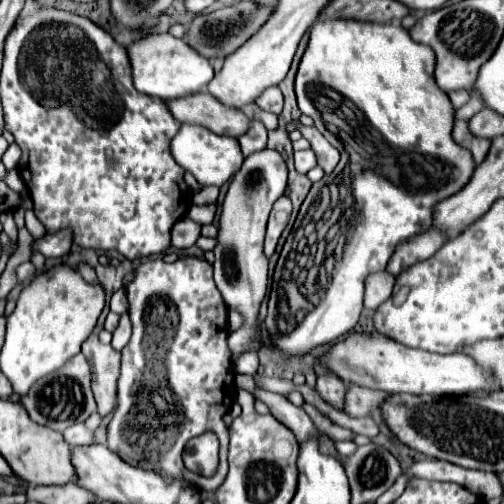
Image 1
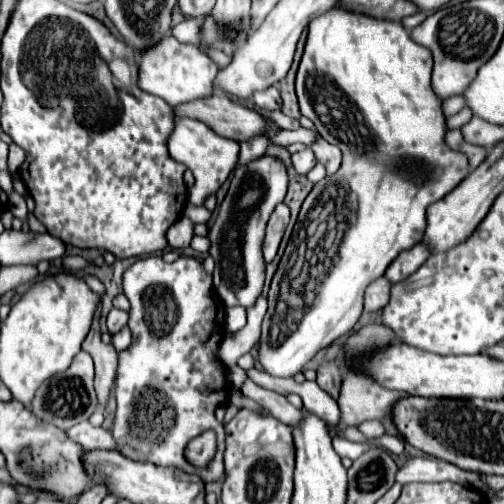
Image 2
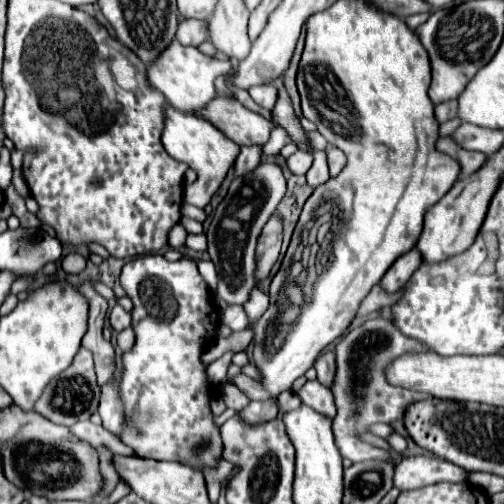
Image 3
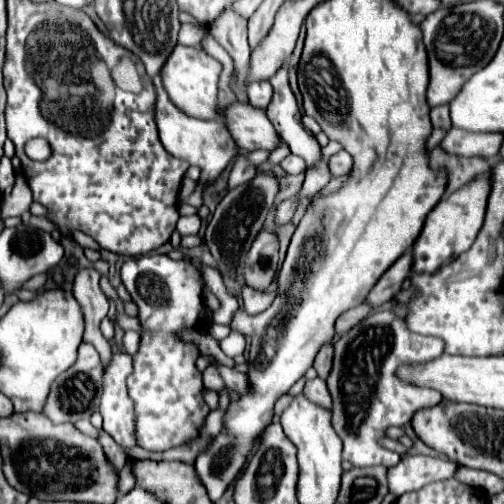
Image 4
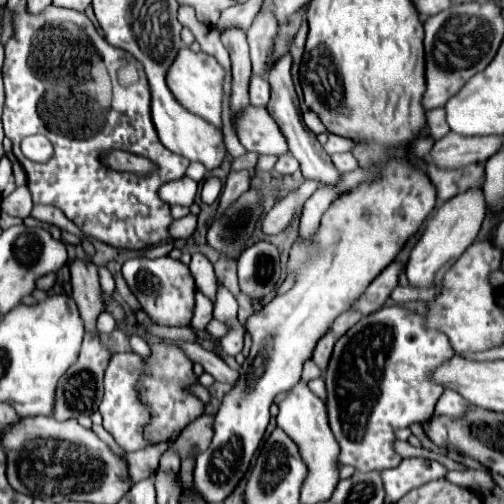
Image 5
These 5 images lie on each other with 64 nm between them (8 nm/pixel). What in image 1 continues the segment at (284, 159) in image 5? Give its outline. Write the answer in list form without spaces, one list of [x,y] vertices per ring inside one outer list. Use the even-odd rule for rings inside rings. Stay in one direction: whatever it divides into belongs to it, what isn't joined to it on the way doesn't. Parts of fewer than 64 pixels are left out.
[[[310,148],[308,150],[298,150],[298,152],[294,152],[294,162],[296,162],[296,170],[300,174],[306,174],[308,170],[312,170],[316,166],[316,156]]]

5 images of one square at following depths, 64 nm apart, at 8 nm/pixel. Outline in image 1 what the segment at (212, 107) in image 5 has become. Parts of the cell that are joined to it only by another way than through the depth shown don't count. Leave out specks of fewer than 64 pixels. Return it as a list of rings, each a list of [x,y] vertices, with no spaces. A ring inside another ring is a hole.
[[[148,34],[144,40],[134,40],[130,46],[126,46],[126,52],[130,58],[132,82],[136,90],[148,96],[158,96],[162,100],[174,100],[202,92],[214,76],[214,70],[204,56],[188,48],[182,38],[174,38],[170,34]]]

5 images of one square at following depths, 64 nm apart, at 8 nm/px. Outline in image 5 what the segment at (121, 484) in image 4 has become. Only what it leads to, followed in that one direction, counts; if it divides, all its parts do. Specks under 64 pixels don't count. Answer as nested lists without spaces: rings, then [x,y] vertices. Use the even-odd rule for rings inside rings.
[[[156,444],[156,446],[148,446],[144,450],[138,450],[138,452],[132,452],[132,454],[126,454],[124,460],[128,464],[128,478],[130,478],[130,484],[134,485],[138,480],[142,478],[148,478],[148,472],[158,468],[158,460],[160,456],[166,452],[170,444]]]

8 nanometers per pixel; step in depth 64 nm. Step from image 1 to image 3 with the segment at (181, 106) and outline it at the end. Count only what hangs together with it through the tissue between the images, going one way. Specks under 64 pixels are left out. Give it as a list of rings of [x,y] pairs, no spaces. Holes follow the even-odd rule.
[[[216,96],[212,104],[200,112],[200,118],[220,128],[220,132],[224,132],[238,146],[264,146],[272,132],[272,124],[264,116],[244,108],[238,100],[226,96]]]

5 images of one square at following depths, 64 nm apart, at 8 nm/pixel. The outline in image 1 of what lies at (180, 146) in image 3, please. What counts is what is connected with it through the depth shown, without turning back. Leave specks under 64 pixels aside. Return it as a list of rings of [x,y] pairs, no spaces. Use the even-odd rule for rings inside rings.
[[[182,124],[180,132],[172,140],[172,156],[176,162],[190,172],[202,186],[222,186],[226,180],[230,180],[238,170],[244,160],[240,152],[240,144],[236,138],[230,136],[218,136],[210,132],[208,128],[202,126],[192,126],[192,124]]]

